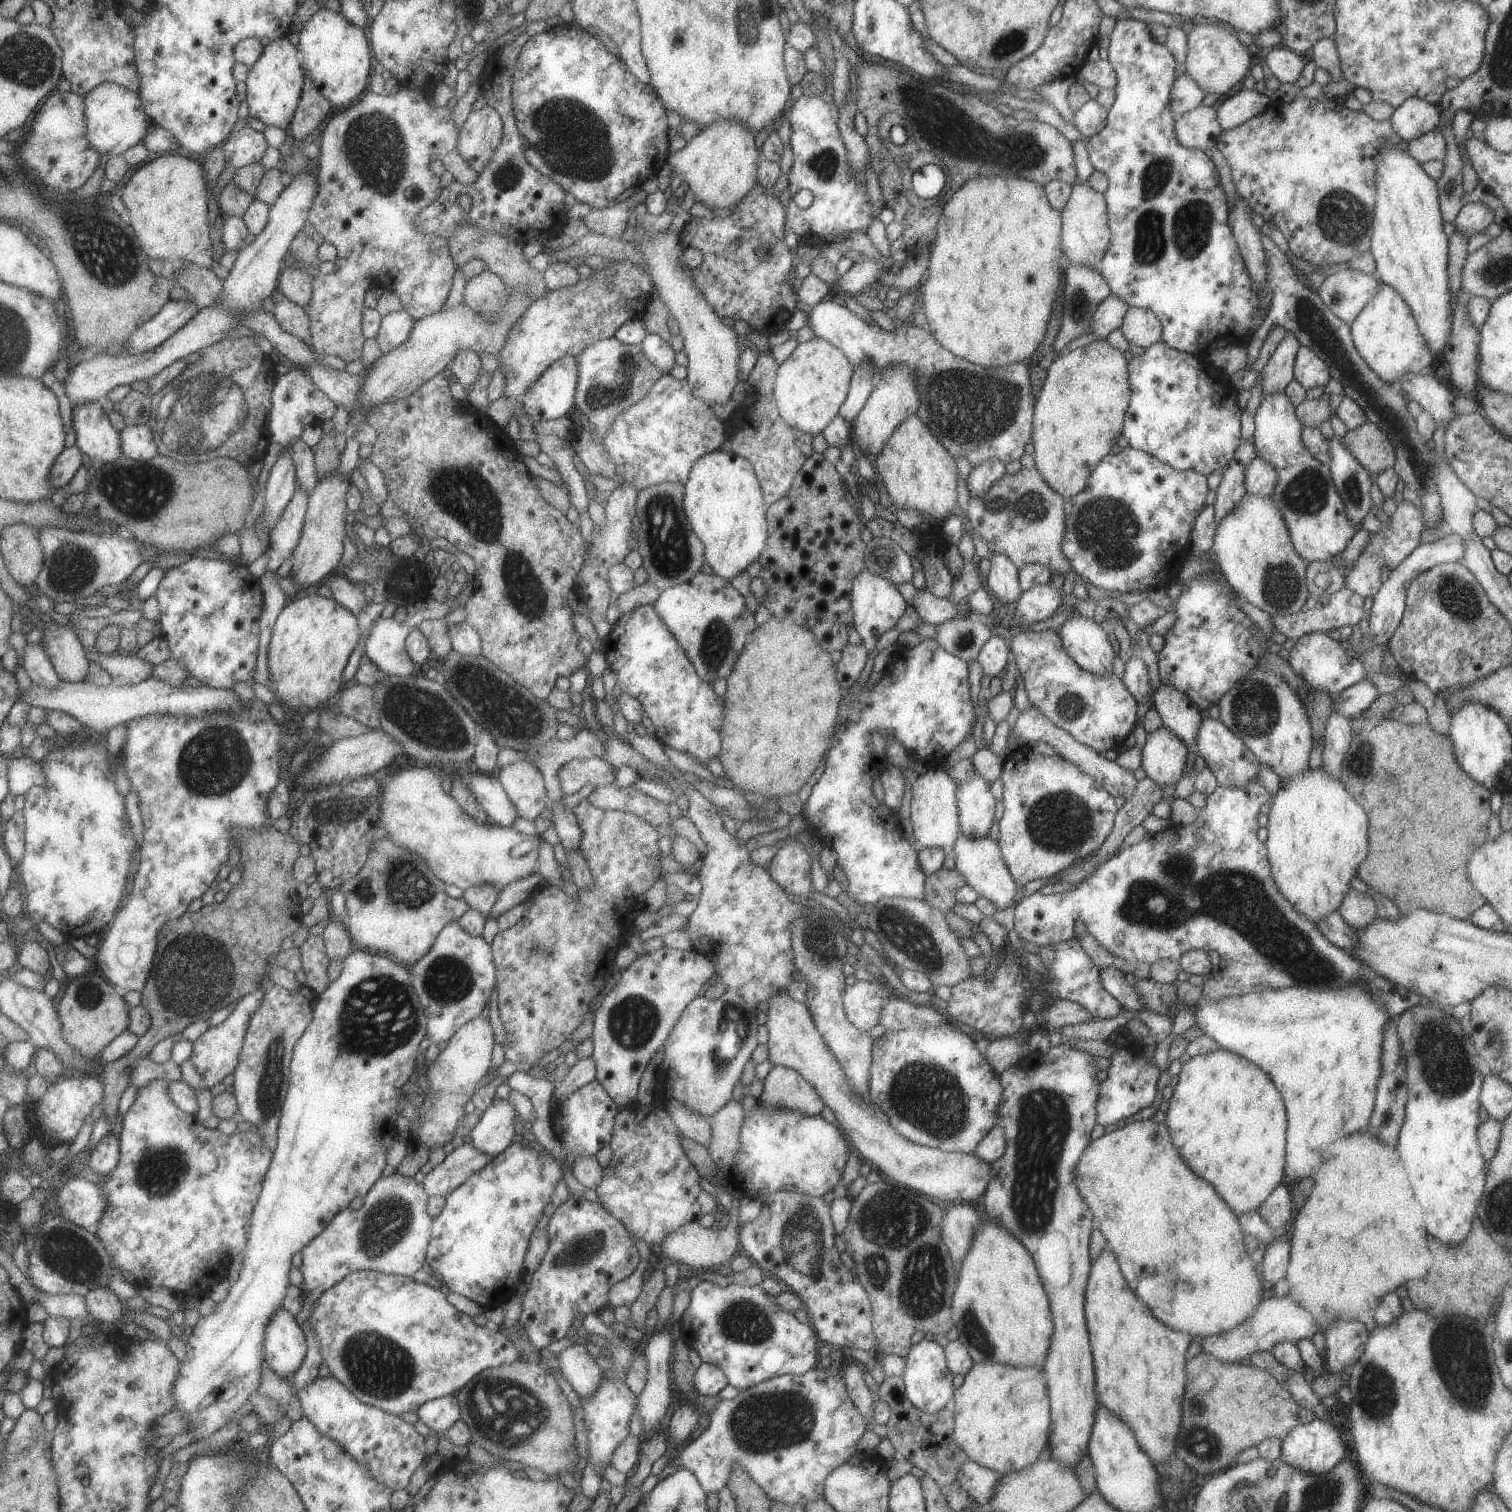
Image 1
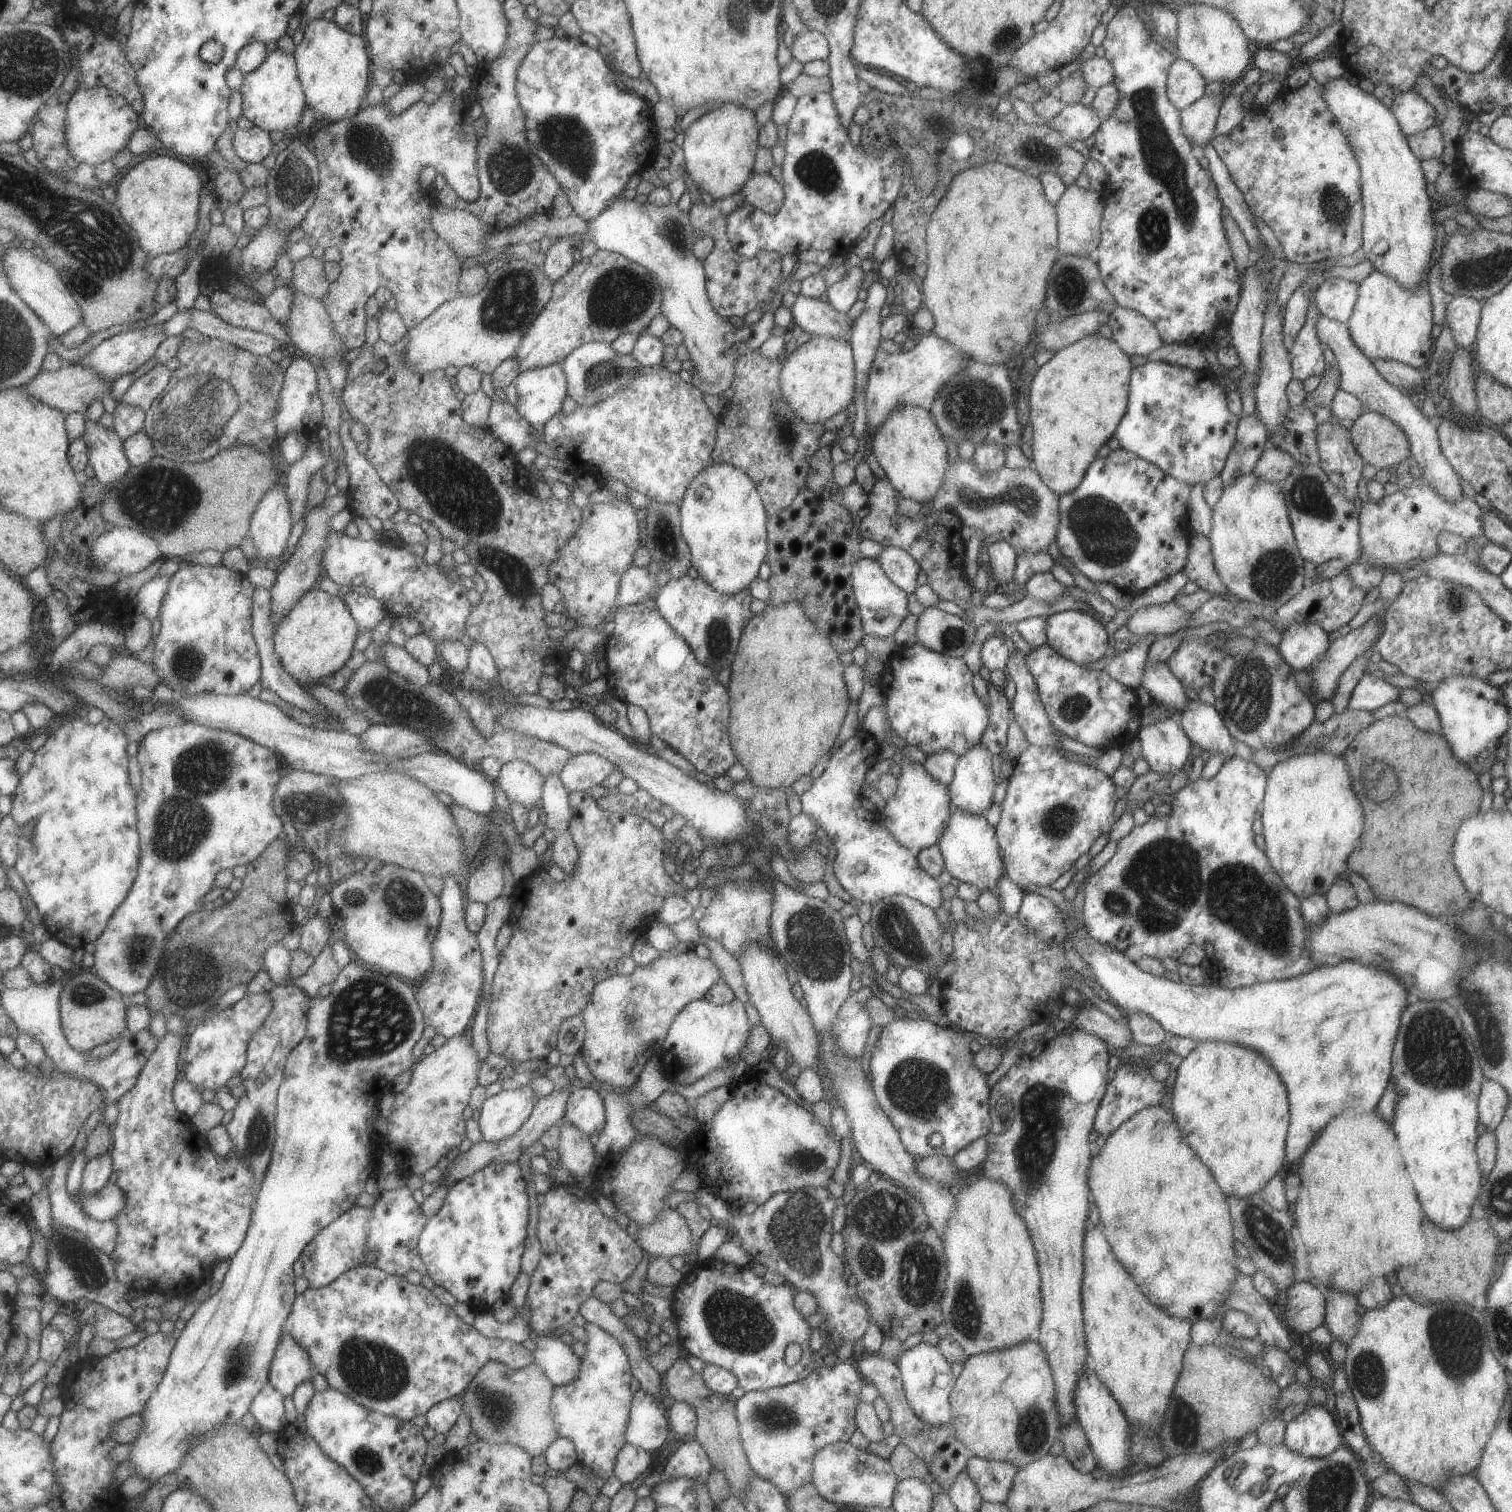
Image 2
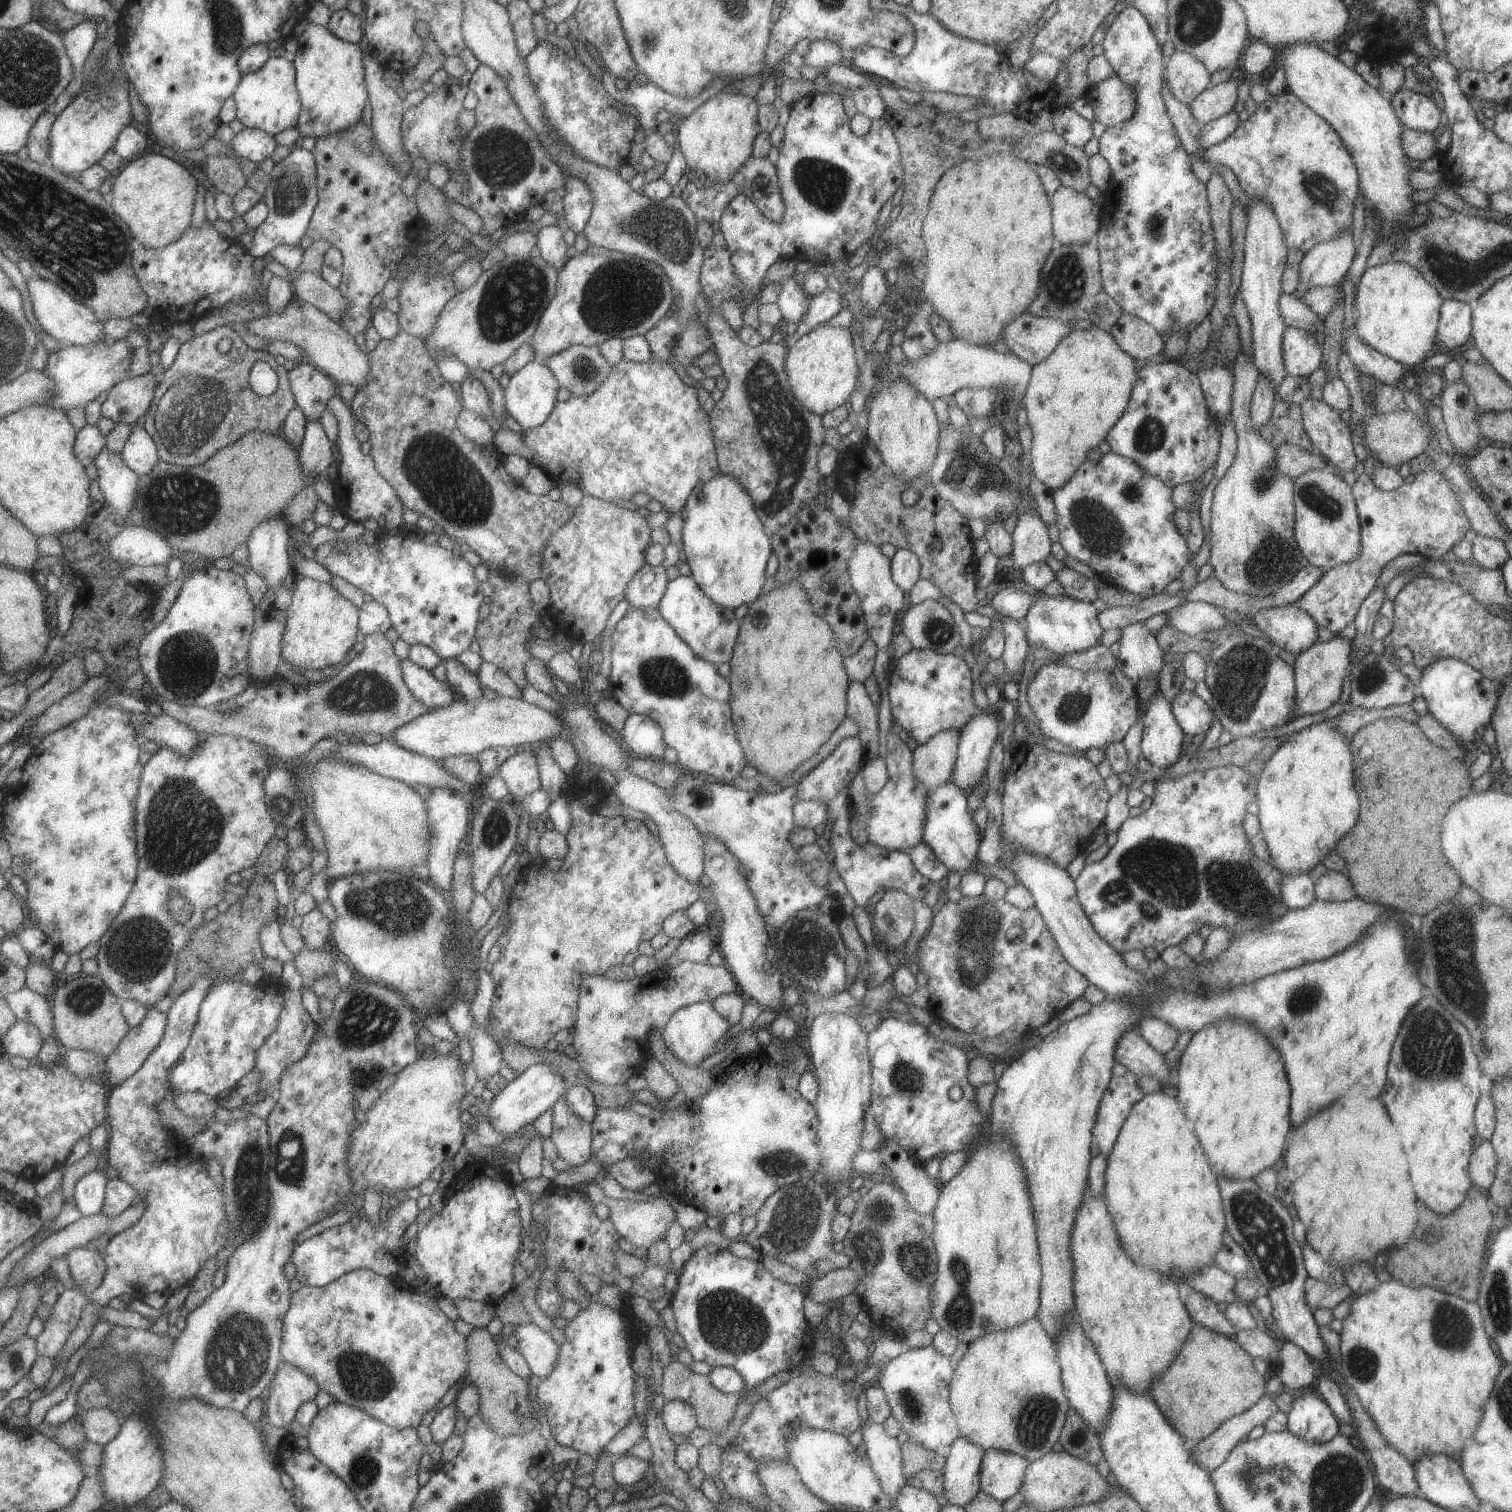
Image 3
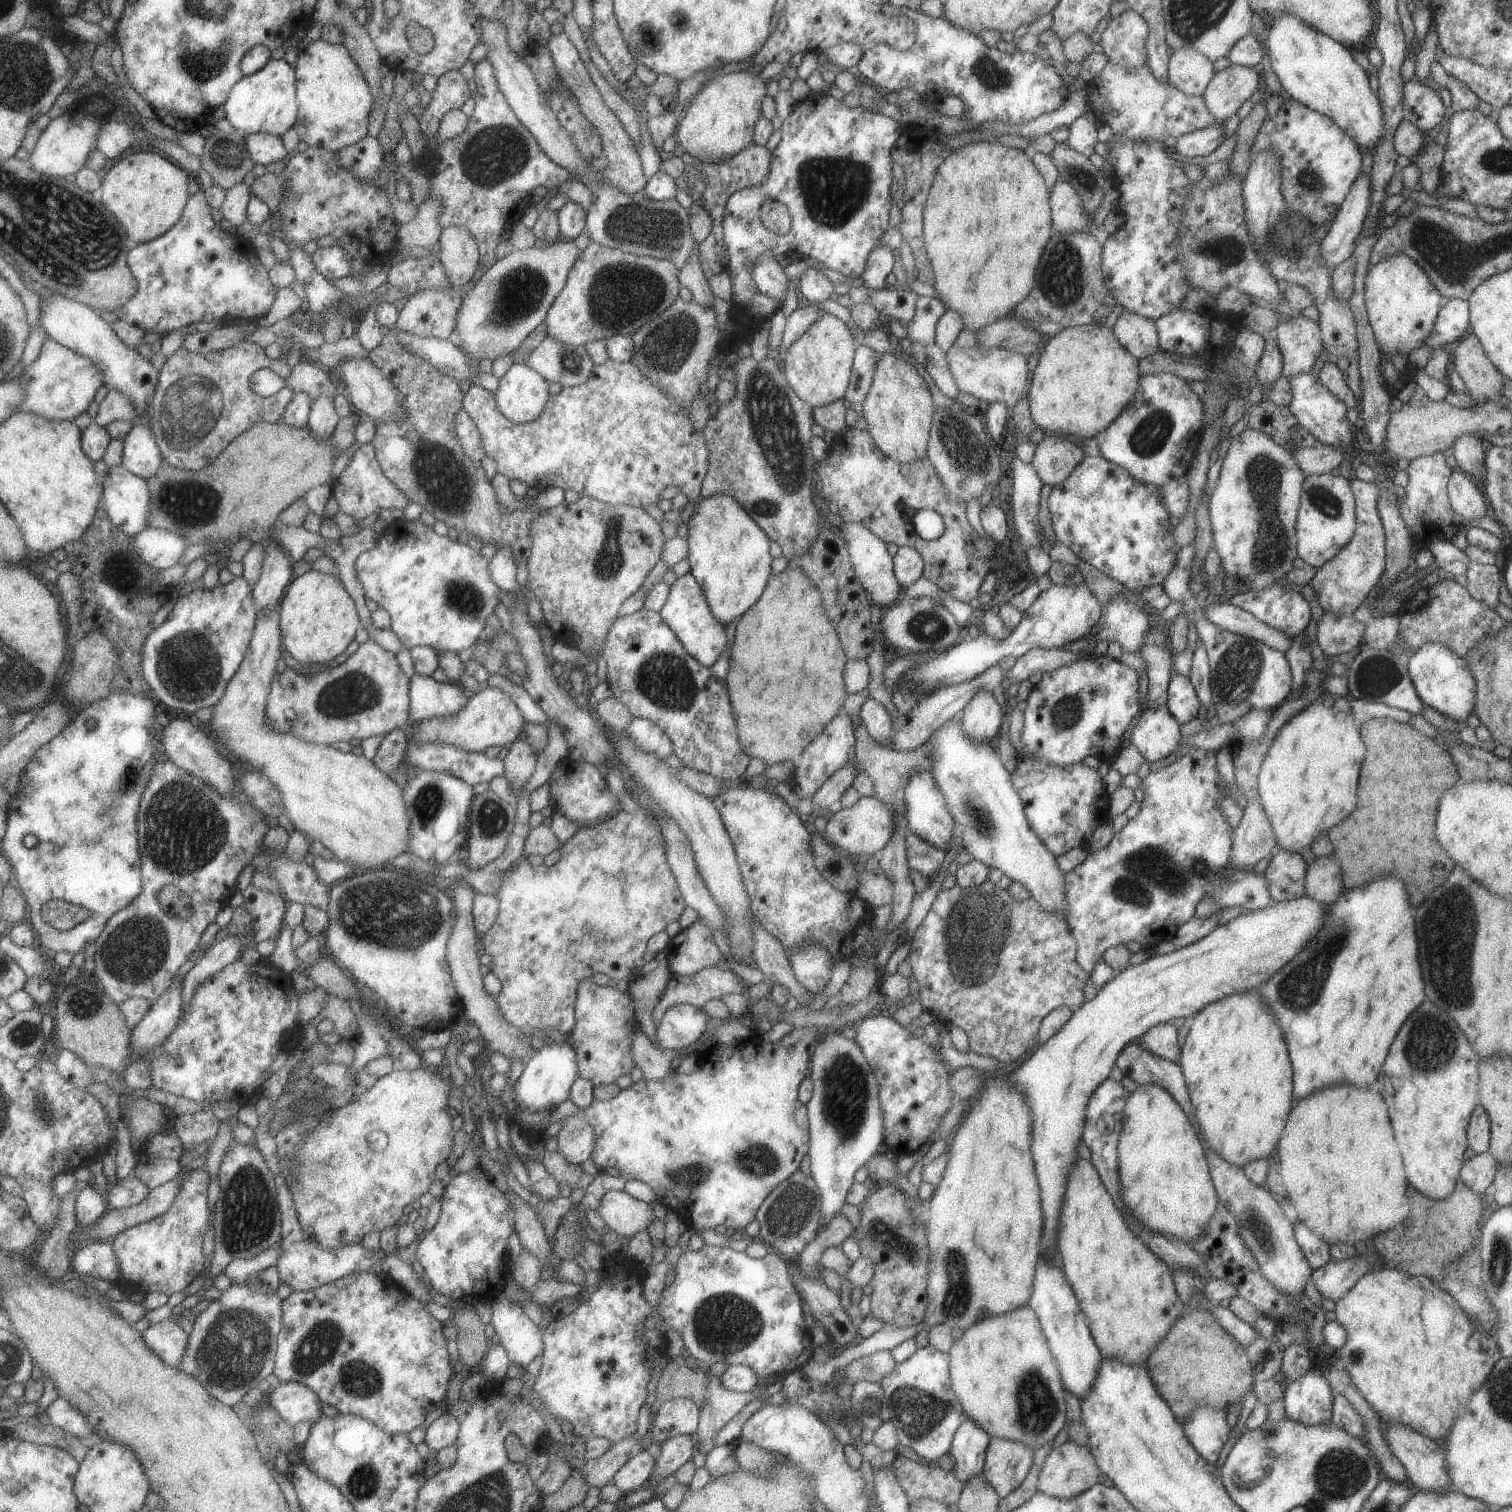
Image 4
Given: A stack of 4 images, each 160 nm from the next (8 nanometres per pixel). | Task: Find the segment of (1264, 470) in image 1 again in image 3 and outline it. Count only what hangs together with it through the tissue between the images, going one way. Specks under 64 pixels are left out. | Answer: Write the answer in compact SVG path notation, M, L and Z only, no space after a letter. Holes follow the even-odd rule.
M1282 444L1274 448L1274 463L1276 472L1294 479L1311 469L1324 469L1326 462L1314 452L1307 452L1299 447Z

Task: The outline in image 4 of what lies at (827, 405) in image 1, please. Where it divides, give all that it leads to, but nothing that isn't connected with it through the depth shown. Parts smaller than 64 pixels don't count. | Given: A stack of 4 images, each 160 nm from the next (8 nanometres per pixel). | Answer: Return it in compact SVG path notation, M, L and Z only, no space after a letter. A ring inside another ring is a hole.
M825 313L779 356L785 380L795 394L810 407L843 400L852 372L856 345L857 342L853 340L845 324L835 315Z

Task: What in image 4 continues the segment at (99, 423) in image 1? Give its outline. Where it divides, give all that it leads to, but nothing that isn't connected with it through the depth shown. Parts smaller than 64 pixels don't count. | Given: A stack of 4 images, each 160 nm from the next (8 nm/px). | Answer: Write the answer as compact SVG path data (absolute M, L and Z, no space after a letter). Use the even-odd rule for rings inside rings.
M124 464L108 467L103 481L103 502L111 520L129 536L134 537L150 524L151 491L147 480L133 474Z

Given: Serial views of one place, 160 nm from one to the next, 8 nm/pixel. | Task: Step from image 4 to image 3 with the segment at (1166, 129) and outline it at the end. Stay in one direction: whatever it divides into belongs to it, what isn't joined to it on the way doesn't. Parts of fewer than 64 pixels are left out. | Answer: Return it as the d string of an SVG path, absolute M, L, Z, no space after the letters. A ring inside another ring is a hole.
M1115 73L1103 82L1089 86L1083 97L1092 106L1094 120L1105 126L1105 128L1129 120L1132 117L1134 92L1124 82L1121 82Z

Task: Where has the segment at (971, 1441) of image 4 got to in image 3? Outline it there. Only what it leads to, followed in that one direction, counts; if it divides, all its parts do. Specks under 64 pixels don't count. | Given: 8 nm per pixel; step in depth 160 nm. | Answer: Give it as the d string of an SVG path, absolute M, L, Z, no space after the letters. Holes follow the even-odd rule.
M961 1436L955 1438L947 1447L944 1452L946 1461L941 1470L944 1476L942 1494L950 1505L964 1507L979 1492L979 1465L983 1453L980 1447Z

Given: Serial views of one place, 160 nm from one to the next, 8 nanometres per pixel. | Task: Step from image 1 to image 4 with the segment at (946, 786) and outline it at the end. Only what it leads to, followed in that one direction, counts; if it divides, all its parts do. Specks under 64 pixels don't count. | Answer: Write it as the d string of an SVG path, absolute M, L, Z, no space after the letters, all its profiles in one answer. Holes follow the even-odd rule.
M867 697L859 708L859 716L869 736L880 745L890 748L892 740L892 722L889 715L874 698ZM875 795L860 797L849 808L829 814L822 836L829 844L856 857L858 854L878 855L894 831L894 812Z

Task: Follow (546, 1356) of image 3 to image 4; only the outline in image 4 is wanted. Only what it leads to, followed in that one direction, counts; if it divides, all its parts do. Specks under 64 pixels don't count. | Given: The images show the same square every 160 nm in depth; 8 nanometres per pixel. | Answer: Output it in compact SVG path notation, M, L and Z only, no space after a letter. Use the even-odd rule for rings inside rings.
M503 1295L489 1304L495 1339L507 1351L511 1364L525 1368L534 1358L541 1358L544 1349L542 1331L523 1313L521 1307Z

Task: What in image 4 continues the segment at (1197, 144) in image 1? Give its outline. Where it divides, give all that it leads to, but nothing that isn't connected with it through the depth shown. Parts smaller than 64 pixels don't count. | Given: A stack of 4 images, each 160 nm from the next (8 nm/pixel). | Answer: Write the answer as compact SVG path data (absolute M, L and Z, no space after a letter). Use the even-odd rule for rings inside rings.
M1230 64L1213 75L1201 98L1219 123L1236 114L1251 93L1257 90L1258 68Z

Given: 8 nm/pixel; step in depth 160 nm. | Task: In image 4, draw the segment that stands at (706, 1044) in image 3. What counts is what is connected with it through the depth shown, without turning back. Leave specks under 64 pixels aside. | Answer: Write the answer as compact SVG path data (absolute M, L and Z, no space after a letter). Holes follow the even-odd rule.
M683 1003L668 1008L656 1027L656 1045L660 1049L683 1051L699 1041L707 1030L710 1016L701 1008Z

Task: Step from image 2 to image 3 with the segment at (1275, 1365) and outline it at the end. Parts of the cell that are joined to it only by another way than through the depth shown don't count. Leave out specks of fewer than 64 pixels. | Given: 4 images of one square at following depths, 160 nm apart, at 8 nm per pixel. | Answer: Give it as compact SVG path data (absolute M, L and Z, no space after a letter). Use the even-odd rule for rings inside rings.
M1236 1329L1235 1341L1239 1346L1250 1354L1269 1362L1277 1362L1280 1360L1280 1349L1277 1348L1275 1342L1266 1332L1255 1329Z

